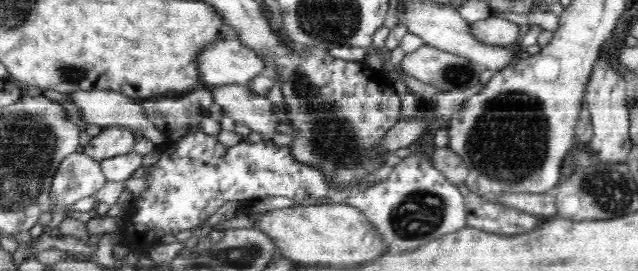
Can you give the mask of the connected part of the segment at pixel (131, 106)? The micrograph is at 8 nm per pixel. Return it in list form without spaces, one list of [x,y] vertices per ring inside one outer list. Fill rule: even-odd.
[[[78,90],[66,94],[74,105],[80,107],[83,122],[98,126],[124,126],[132,132],[141,132],[152,143],[159,145],[168,137],[148,121],[139,100],[128,98],[113,90]]]

